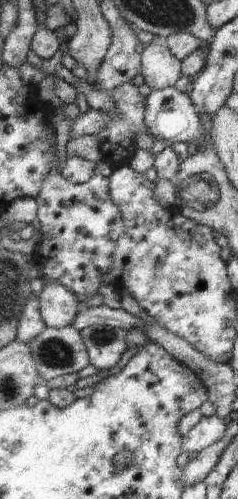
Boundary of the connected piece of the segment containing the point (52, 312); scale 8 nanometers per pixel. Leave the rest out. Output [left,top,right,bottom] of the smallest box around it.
[39,284,80,329]

